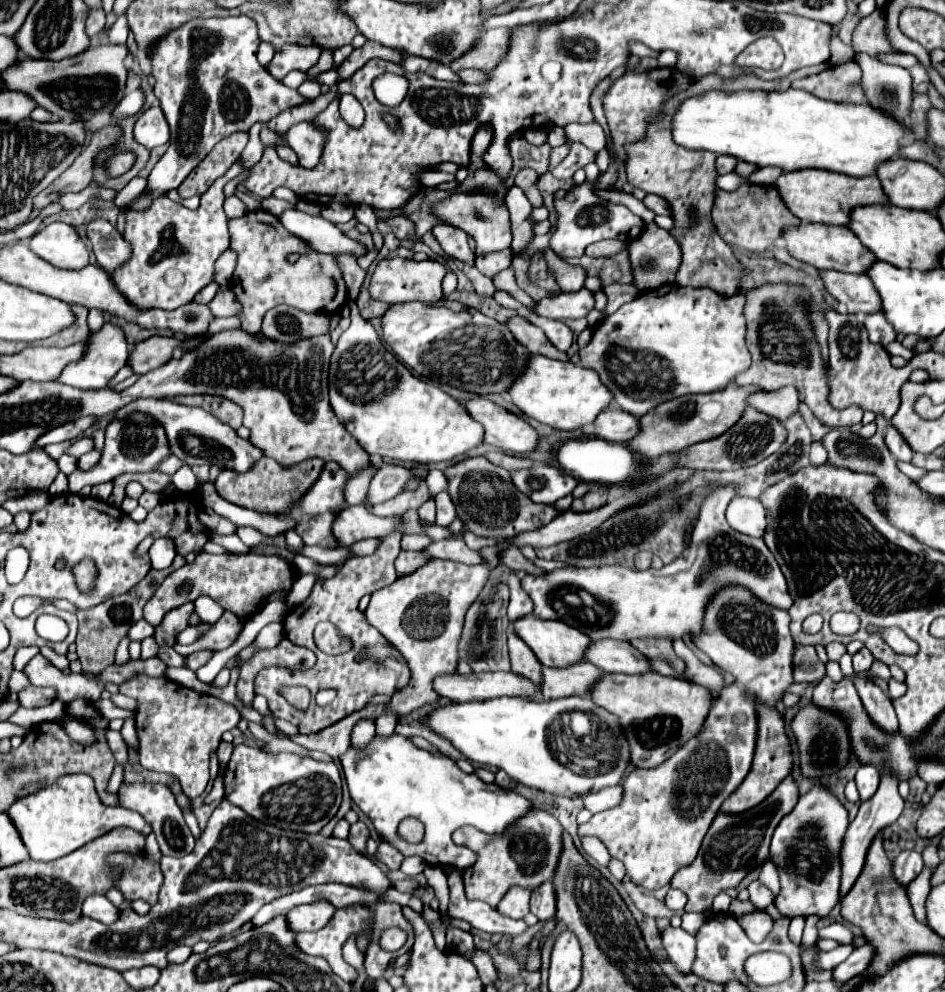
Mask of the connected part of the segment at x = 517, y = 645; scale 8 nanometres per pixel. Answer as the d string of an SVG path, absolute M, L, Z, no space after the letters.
M509 626L507 630L509 636L509 654L511 654L511 670L515 674L521 674L533 682L541 682L541 664L537 662L537 656L533 654L533 650L529 650L529 646L525 646L525 642L521 642L521 638L517 638L517 634L513 634L513 626Z

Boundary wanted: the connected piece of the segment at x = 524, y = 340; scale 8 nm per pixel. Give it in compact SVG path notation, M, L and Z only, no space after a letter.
M513 316L507 320L507 328L513 332L513 336L533 354L541 354L555 360L567 360L567 354L557 350L547 338L545 332L541 332L537 326L533 326L529 320L521 316Z

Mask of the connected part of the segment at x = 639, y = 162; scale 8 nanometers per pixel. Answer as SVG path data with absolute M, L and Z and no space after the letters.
M827 64L809 66L809 68L795 70L787 78L781 78L775 82L763 82L755 76L741 76L735 80L723 80L719 76L709 74L705 78L695 80L695 84L689 90L679 92L673 98L669 98L661 108L663 114L649 124L645 140L635 142L635 144L625 148L629 154L629 160L625 164L629 184L633 184L635 188L641 188L645 192L657 194L671 204L673 220L675 220L675 230L671 234L677 238L677 242L683 250L683 262L681 262L681 268L679 268L677 278L675 278L675 282L679 286L693 286L693 288L707 286L707 288L715 290L717 294L733 296L739 288L741 266L737 264L729 244L719 238L717 228L713 226L713 220L711 220L711 208L713 208L715 190L717 190L717 184L715 184L715 180L717 180L717 168L715 168L717 154L709 154L707 150L685 150L683 146L677 146L677 142L673 142L673 136L671 136L673 110L677 110L679 102L685 102L685 98L693 98L693 96L705 94L709 90L729 90L729 92L733 92L733 90L765 90L765 92L777 90L779 92L779 90L787 90L793 80L807 78L807 76L819 74L823 70L827 70Z

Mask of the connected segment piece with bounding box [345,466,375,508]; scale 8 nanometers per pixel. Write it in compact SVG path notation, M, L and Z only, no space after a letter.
M369 466L363 474L355 474L355 476L351 476L351 480L349 480L349 484L347 484L347 488L345 488L345 500L349 502L349 504L363 504L365 508L373 508L371 504L367 504L365 502L365 496L367 496L369 482L371 482L371 478L373 478L373 474L375 474L375 470Z

